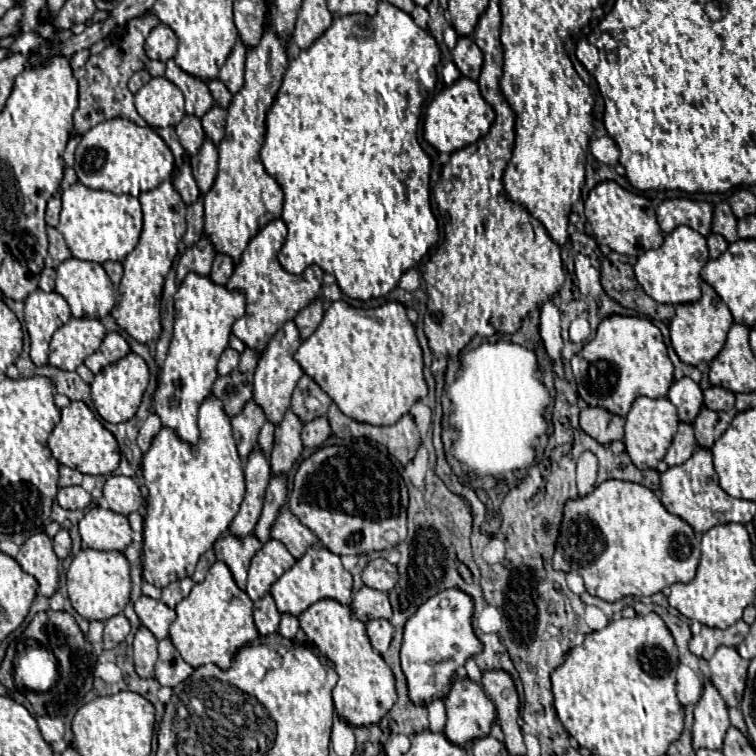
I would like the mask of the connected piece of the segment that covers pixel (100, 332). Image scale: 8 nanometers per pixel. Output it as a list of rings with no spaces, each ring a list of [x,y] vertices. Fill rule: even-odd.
[[[70,319],[50,341],[50,365],[62,371],[76,371],[94,351],[98,351],[106,335],[98,319]]]

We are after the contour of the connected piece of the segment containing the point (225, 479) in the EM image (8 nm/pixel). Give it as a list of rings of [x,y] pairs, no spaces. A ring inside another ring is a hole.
[[[208,397],[198,411],[200,441],[196,447],[184,443],[174,435],[174,431],[162,427],[154,437],[150,449],[144,453],[142,477],[148,489],[146,515],[144,515],[144,553],[142,553],[142,577],[158,589],[164,589],[172,581],[192,577],[198,559],[212,549],[212,545],[228,531],[232,519],[236,517],[240,503],[244,499],[244,471],[242,461],[236,451],[236,443],[230,429],[230,419],[222,409],[222,403]]]

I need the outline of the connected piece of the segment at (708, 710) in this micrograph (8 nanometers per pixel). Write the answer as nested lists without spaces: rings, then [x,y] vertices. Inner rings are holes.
[[[706,681],[704,695],[694,707],[694,727],[692,727],[692,747],[698,749],[722,749],[724,735],[730,727],[728,709],[722,703],[716,687]]]

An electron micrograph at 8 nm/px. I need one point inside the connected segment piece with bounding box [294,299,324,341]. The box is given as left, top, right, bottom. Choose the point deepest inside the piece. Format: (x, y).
(309, 318)

